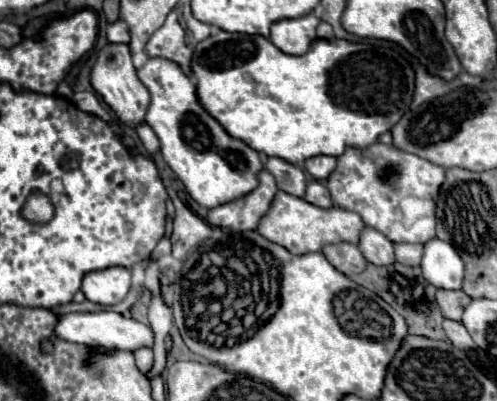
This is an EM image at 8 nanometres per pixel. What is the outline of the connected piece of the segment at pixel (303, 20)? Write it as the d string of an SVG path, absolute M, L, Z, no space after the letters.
M304 15L300 19L282 19L272 25L270 41L288 55L304 55L316 41L316 27L320 19L316 15Z

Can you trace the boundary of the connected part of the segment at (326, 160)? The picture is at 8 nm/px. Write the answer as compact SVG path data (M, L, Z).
M318 155L318 157L310 157L304 161L304 167L306 171L318 179L318 181L324 181L328 179L328 175L336 169L336 157L326 157L326 155Z

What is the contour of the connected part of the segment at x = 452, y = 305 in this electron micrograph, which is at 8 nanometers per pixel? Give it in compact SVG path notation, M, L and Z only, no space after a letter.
M438 291L436 295L438 305L442 309L442 315L452 321L460 321L464 307L470 303L470 297L464 291Z

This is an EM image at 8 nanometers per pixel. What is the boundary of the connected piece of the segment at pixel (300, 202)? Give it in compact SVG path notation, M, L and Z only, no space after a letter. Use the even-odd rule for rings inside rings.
M278 191L270 211L262 217L262 221L258 225L258 233L262 237L266 237L268 241L286 247L294 255L304 255L304 253L322 251L326 245L336 245L336 243L354 243L356 245L360 239L360 231L364 227L366 225L364 225L362 217L354 211L342 211L340 207L320 209L320 207L314 207L312 203L306 203L304 199Z

